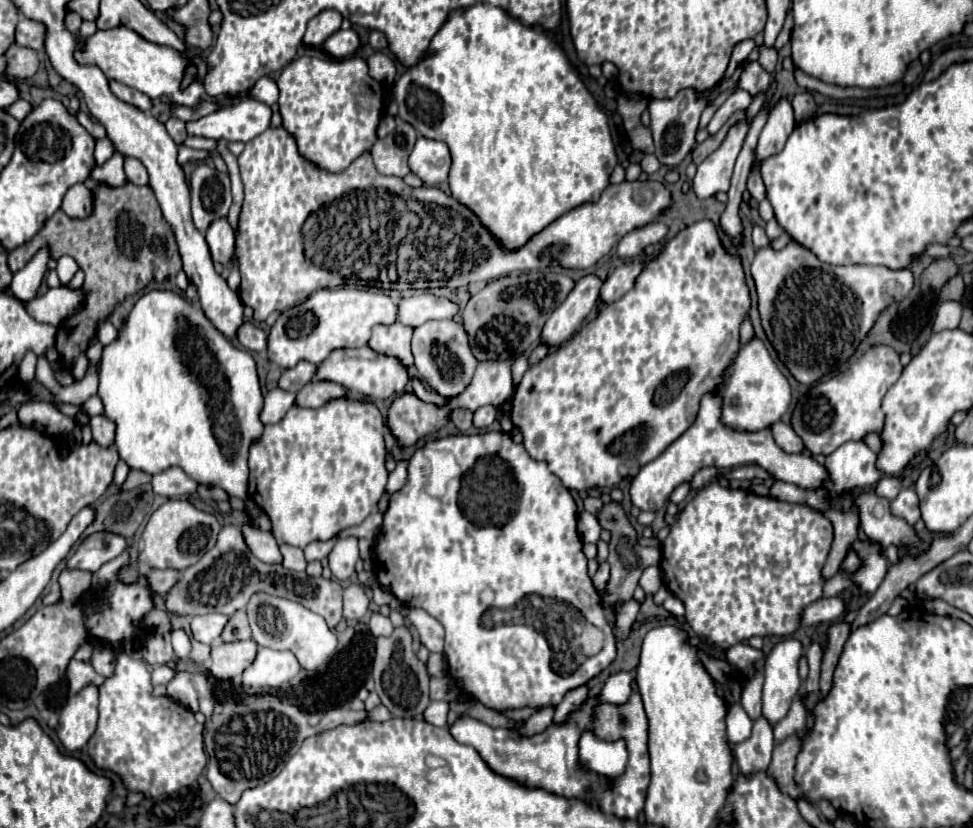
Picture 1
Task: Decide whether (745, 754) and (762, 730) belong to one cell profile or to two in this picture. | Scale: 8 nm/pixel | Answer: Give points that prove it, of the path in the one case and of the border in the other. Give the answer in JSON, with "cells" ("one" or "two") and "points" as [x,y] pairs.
{"cells":"one","points":[[755,737]]}

